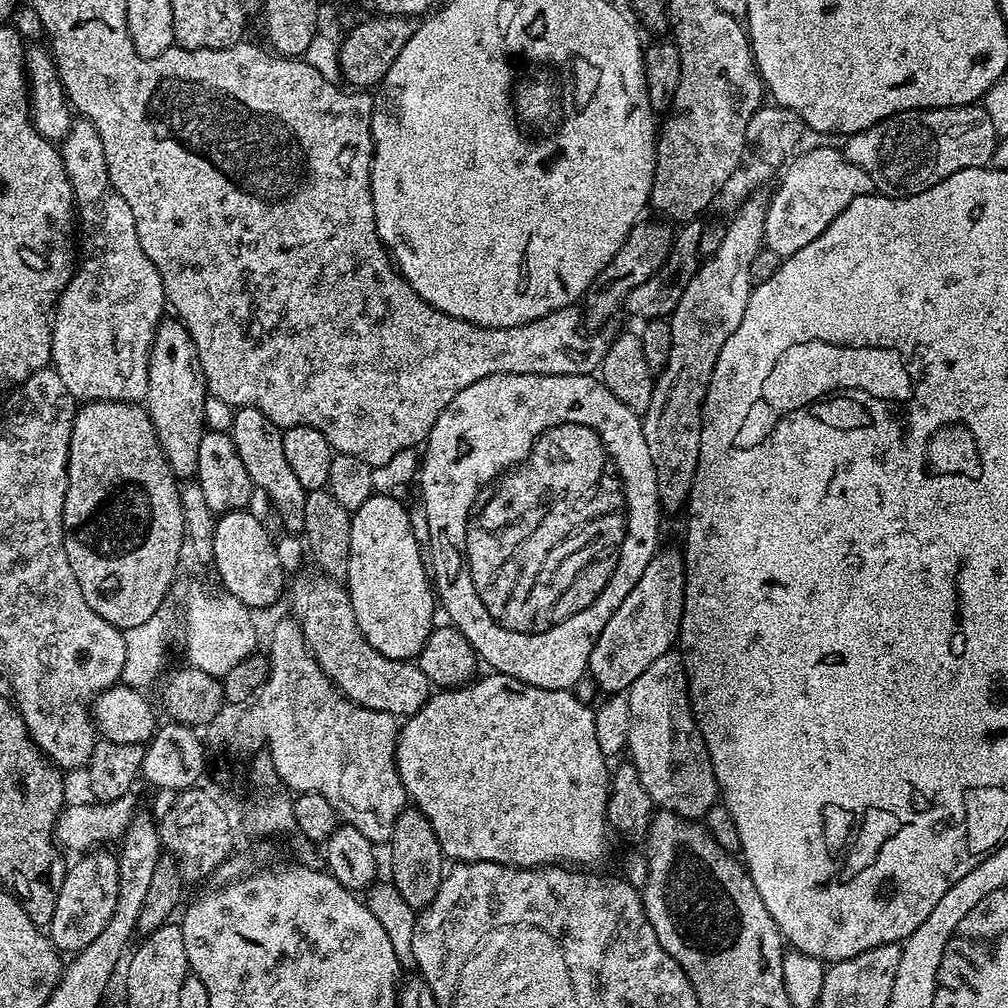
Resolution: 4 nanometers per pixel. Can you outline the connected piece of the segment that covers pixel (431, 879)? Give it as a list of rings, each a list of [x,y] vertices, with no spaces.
[[[415,806],[405,807],[404,813],[394,826],[394,834],[390,841],[392,848],[392,876],[390,883],[402,894],[406,906],[414,909],[425,908],[434,902],[434,894],[438,890],[446,871],[446,857],[438,838],[434,834],[434,826],[420,813]]]

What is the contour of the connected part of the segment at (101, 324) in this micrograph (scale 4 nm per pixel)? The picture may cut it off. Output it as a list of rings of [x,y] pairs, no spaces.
[[[77,119],[59,145],[60,156],[64,159],[66,174],[72,183],[72,195],[75,207],[78,209],[78,260],[79,264],[72,274],[72,280],[64,287],[54,304],[54,319],[52,325],[52,363],[51,367],[56,369],[58,378],[62,378],[66,390],[70,390],[73,400],[87,402],[89,400],[113,400],[114,402],[126,402],[127,404],[140,404],[148,399],[148,351],[152,345],[152,339],[156,333],[156,327],[160,325],[162,317],[166,312],[166,301],[164,298],[164,287],[162,278],[146,258],[146,250],[142,250],[142,242],[138,242],[138,230],[134,226],[134,214],[130,214],[130,206],[126,206],[126,198],[118,194],[112,188],[112,183],[106,170],[106,154],[102,154],[102,138],[98,138],[98,130],[89,120]]]

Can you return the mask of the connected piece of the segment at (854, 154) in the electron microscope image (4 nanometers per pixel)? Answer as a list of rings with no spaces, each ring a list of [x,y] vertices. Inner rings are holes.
[[[975,103],[958,106],[957,108],[915,108],[909,112],[899,112],[890,118],[886,118],[882,122],[878,122],[874,126],[870,126],[866,130],[855,132],[854,135],[847,137],[847,139],[843,141],[842,151],[846,159],[850,162],[854,162],[854,166],[858,166],[858,170],[866,170],[866,174],[870,174],[872,187],[879,195],[913,196],[914,194],[922,194],[922,190],[930,190],[930,186],[934,186],[938,182],[950,178],[950,174],[958,174],[958,170],[989,167],[992,163],[992,155],[995,152],[997,143],[998,137],[994,130],[994,122],[990,122],[990,114],[986,114],[986,110],[979,103]]]

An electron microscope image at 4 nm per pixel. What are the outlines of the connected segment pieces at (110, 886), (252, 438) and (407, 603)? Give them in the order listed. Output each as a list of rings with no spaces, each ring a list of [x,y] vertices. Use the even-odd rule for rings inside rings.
[[[93,850],[81,855],[76,865],[69,867],[64,874],[62,890],[54,906],[54,918],[50,925],[50,939],[61,953],[75,954],[82,951],[102,930],[114,914],[118,902],[118,884],[120,882],[120,861],[108,850]]]
[[[238,408],[234,415],[236,417],[232,420],[230,435],[238,450],[238,458],[242,458],[242,466],[246,466],[246,474],[250,474],[253,485],[259,491],[261,488],[268,495],[268,500],[272,503],[273,510],[280,515],[285,530],[303,533],[308,493],[286,463],[286,453],[282,451],[282,430],[257,408]]]
[[[373,494],[369,500],[362,502],[358,510],[351,513],[350,526],[350,562],[346,587],[348,597],[354,610],[354,618],[370,646],[378,654],[395,660],[412,660],[419,657],[426,638],[432,633],[436,612],[438,616],[438,597],[426,567],[426,556],[421,546],[414,540],[411,530],[408,508],[400,505],[392,494]]]

